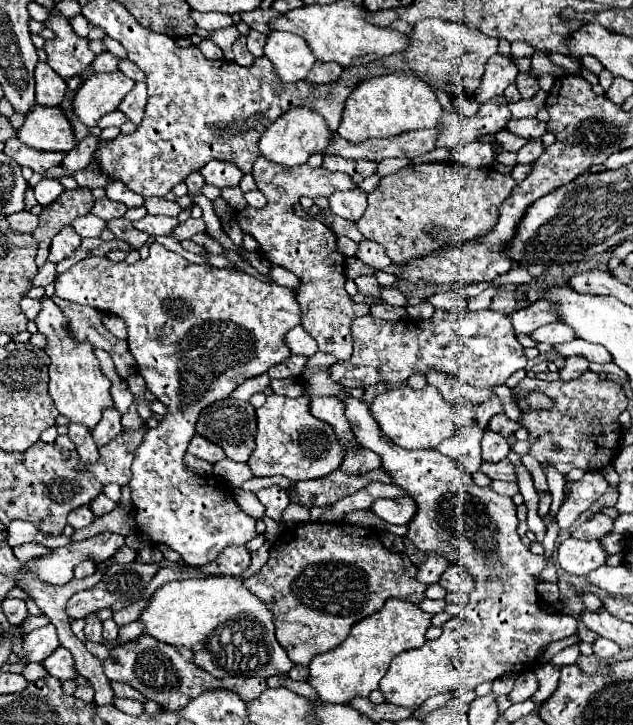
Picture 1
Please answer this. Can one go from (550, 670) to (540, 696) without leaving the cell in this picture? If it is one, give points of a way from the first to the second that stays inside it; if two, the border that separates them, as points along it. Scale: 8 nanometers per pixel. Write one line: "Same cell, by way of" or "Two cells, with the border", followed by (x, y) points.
Same cell, by way of (541, 695)

